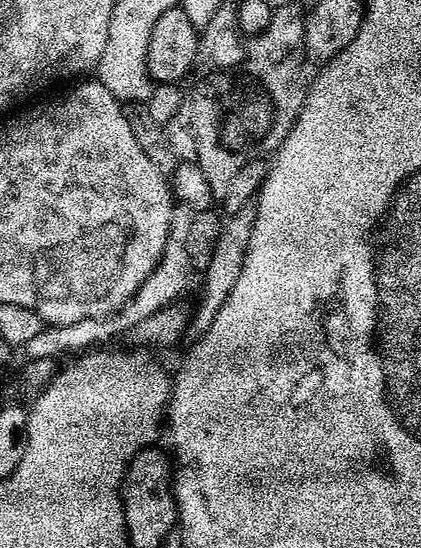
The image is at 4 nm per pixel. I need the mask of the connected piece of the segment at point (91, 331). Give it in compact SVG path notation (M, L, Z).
M175 204L164 255L152 275L144 281L142 286L136 291L134 298L123 309L118 310L116 313L111 313L108 317L80 319L80 323L46 325L40 335L36 335L25 345L25 356L29 359L48 359L49 357L61 359L65 353L78 355L83 351L90 351L95 347L105 346L102 345L105 341L110 341L113 337L121 338L132 327L136 327L136 323L148 319L148 315L156 315L156 311L175 304L181 298L178 296L190 285L190 273L193 274L195 272L195 267L188 251L188 234L192 232L193 218L194 213L187 205Z

